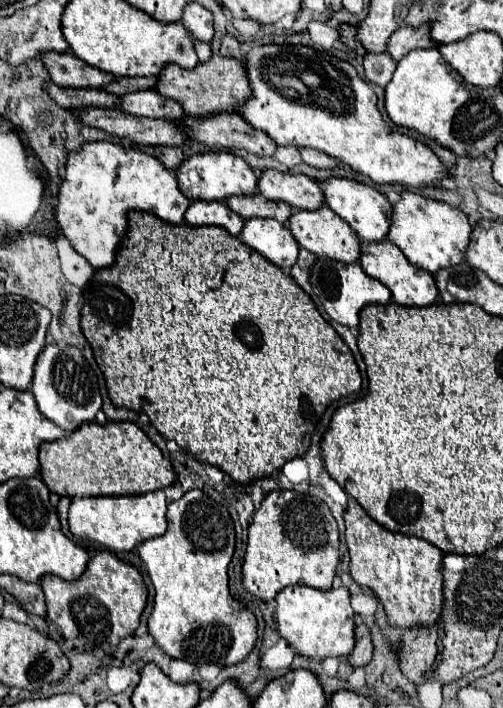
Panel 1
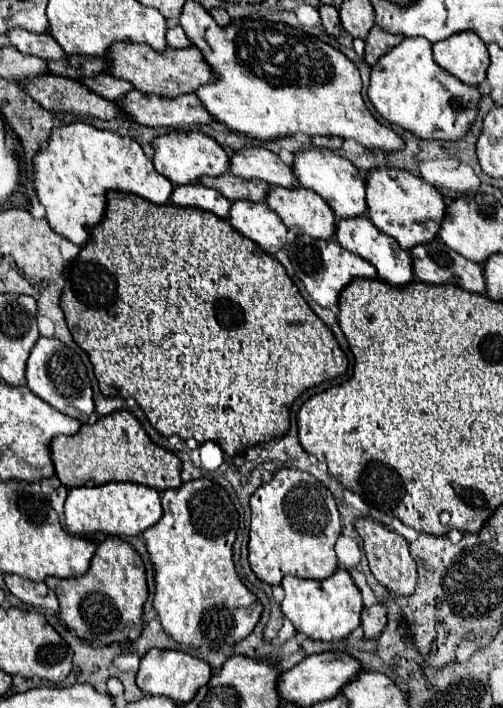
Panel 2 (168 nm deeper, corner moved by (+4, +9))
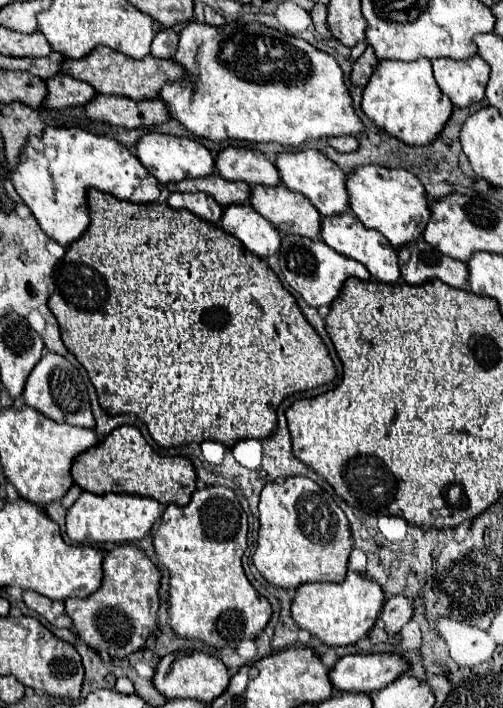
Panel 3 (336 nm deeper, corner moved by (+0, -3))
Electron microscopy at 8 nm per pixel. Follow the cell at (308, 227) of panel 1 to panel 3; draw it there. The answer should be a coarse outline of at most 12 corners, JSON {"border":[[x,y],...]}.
{"border":[[255,186],[249,202],[283,236],[319,238],[303,194]]}

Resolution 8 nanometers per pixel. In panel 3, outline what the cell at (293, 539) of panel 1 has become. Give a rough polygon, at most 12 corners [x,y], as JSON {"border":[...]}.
{"border":[[307,476],[261,490],[253,564],[275,588],[341,582],[349,522]]}

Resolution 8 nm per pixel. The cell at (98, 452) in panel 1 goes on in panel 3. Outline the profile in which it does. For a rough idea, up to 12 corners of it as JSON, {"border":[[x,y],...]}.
{"border":[[119,426],[73,460],[93,494],[139,494],[185,506],[189,458],[159,456]]}

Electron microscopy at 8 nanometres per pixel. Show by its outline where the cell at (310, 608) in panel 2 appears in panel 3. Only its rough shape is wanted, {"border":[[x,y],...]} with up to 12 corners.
{"border":[[347,572],[339,584],[303,584],[291,618],[327,646],[365,638],[383,590]]}

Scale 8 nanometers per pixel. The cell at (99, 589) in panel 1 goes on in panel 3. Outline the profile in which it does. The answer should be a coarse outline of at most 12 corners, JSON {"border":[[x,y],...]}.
{"border":[[131,544],[103,560],[103,584],[67,598],[77,636],[111,658],[157,626],[161,572]]}

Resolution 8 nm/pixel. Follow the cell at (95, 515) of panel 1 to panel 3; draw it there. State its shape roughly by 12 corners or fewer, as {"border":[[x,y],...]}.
{"border":[[83,492],[67,510],[75,544],[129,544],[159,520],[159,502]]}

